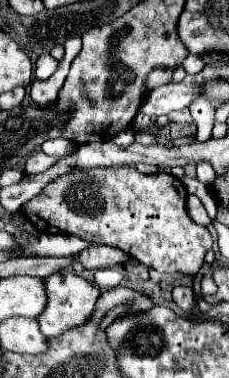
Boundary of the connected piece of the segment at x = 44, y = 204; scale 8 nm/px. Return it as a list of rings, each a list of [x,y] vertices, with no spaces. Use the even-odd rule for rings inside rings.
[[[99,167],[99,169],[89,169],[89,171],[73,171],[73,173],[67,173],[67,175],[61,175],[59,181],[53,181],[49,183],[43,193],[39,193],[37,197],[33,197],[27,205],[23,205],[23,215],[33,223],[33,227],[39,231],[39,233],[65,233],[65,235],[77,235],[79,239],[87,241],[87,243],[93,243],[93,245],[109,245],[109,247],[117,247],[121,251],[125,251],[129,257],[141,261],[143,265],[159,271],[159,273],[199,273],[203,261],[205,261],[205,253],[211,249],[213,241],[211,241],[211,233],[207,231],[207,227],[203,225],[197,225],[189,213],[187,213],[187,191],[185,191],[185,185],[173,177],[171,173],[155,173],[155,175],[143,175],[139,173],[135,167]]]

